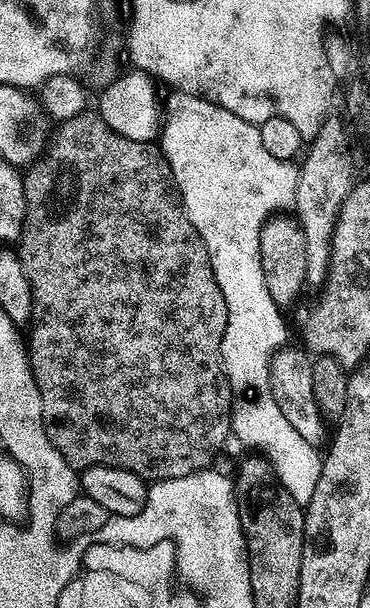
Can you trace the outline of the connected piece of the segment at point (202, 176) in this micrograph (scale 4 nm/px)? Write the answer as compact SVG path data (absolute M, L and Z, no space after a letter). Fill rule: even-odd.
M172 91L170 95L167 100L167 117L162 117L161 120L161 151L171 167L171 179L175 182L183 210L189 222L193 222L211 256L217 286L221 286L221 294L225 294L227 325L219 353L223 355L223 369L231 368L227 381L235 380L235 385L231 387L231 399L243 400L243 412L239 412L239 416L231 416L231 430L234 439L248 444L251 447L248 449L262 450L274 466L285 490L293 494L298 504L306 506L313 498L313 490L317 490L317 478L321 478L323 469L323 456L316 445L305 442L305 438L301 438L301 434L293 430L293 425L285 419L285 414L281 414L281 406L277 406L277 398L273 396L271 360L288 343L287 324L283 321L284 313L273 302L273 298L269 298L269 289L265 287L265 274L261 266L263 227L276 213L286 209L283 207L293 205L294 195L297 194L299 168L290 160L273 158L261 146L258 127L245 122L244 118L237 118L236 114L229 114L229 110L203 100L200 96L176 91Z

